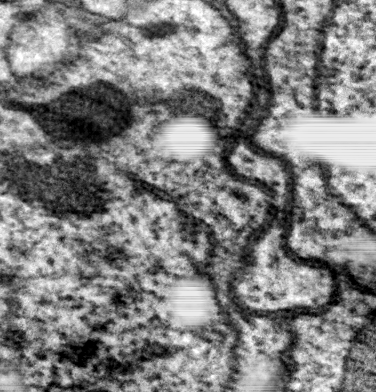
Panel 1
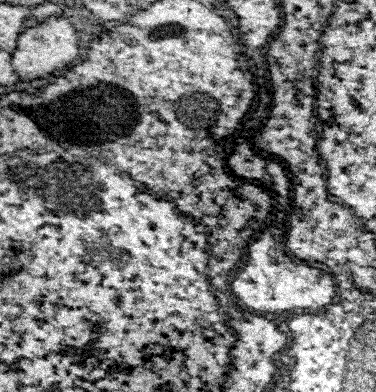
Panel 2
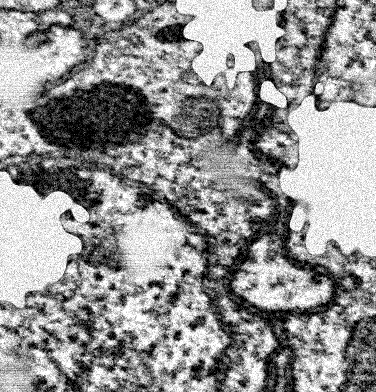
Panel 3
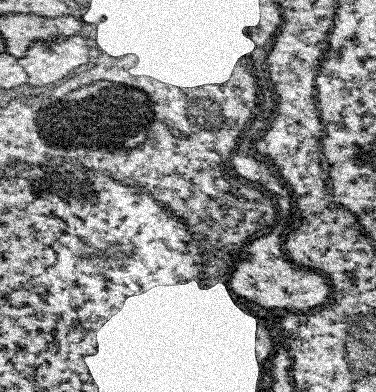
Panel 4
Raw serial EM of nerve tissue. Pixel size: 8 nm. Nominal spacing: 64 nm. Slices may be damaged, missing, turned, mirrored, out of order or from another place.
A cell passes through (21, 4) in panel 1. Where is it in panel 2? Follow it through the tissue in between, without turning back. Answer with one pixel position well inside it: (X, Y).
(4, 23)

